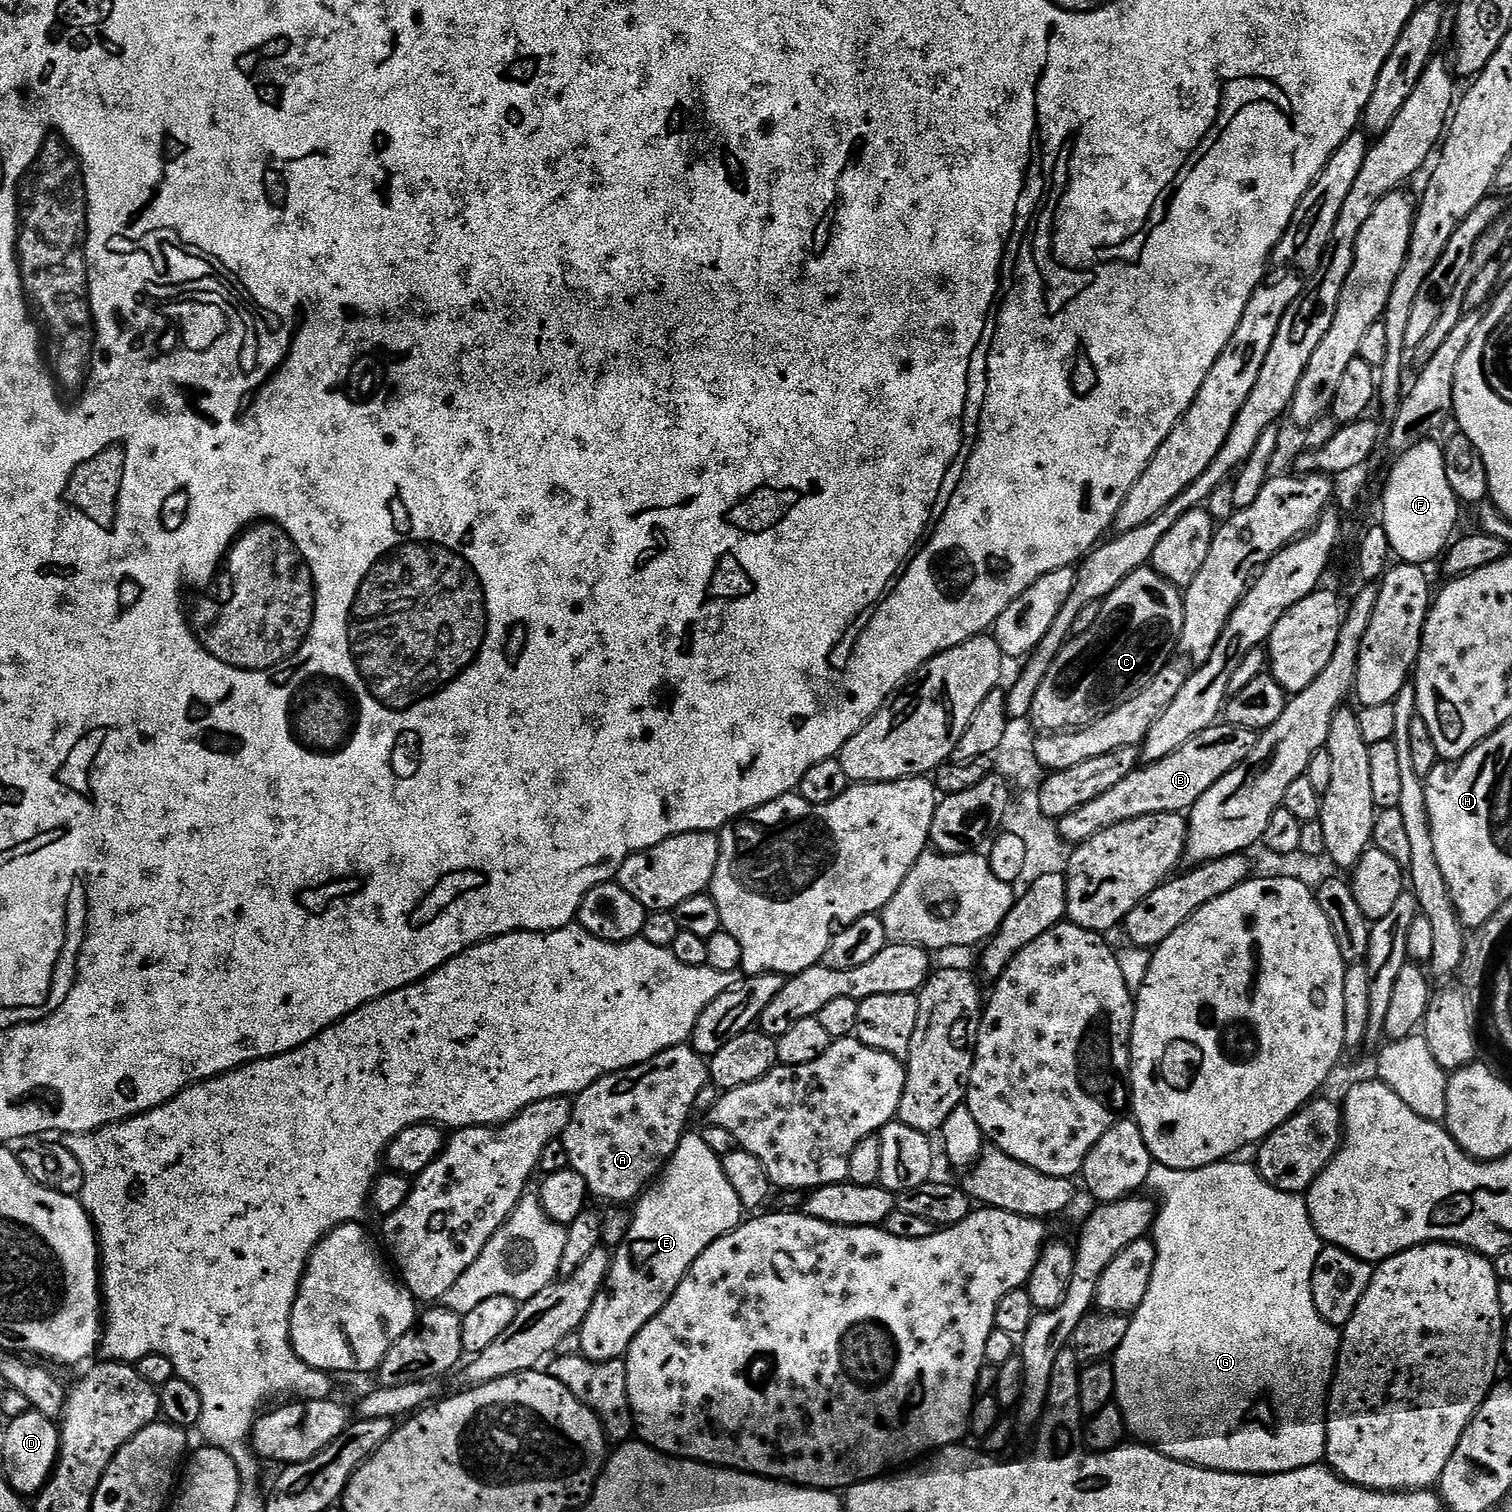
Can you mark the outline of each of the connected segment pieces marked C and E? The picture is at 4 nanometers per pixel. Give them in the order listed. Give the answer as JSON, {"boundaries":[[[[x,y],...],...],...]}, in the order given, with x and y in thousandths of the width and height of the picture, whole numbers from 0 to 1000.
{"boundaries":[[[[761,374],[750,377],[750,380],[745,382],[729,398],[726,411],[724,411],[718,419],[707,423],[697,435],[694,443],[692,443],[692,448],[689,448],[689,454],[687,454],[687,459],[684,459],[681,477],[683,481],[688,485],[718,481],[726,475],[739,470],[739,467],[747,464],[747,462],[758,456],[773,437],[778,433],[783,416],[783,395],[781,390],[766,380]]],[[[453,748],[435,780],[423,792],[420,797],[421,802],[418,804],[418,810],[416,811],[410,826],[405,831],[402,845],[399,846],[399,850],[397,851],[397,855],[393,858],[388,872],[384,875],[383,894],[393,901],[415,897],[415,892],[425,877],[427,877],[427,874],[432,873],[440,864],[464,827],[467,827],[467,824],[470,824],[480,815],[485,815],[491,808],[488,790],[485,790],[485,784],[483,784],[483,781],[480,780],[480,774],[478,774],[476,765],[472,763],[472,761],[470,761],[470,758],[467,758],[462,748],[458,748]]]]}

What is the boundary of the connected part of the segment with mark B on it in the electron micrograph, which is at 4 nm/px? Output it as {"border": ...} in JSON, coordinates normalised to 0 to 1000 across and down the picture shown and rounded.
{"border":[[[805,478],[802,481],[795,483],[787,491],[784,491],[776,499],[768,503],[763,503],[751,508],[737,522],[731,522],[724,530],[718,530],[718,533],[713,533],[708,538],[705,538],[700,544],[702,554],[708,559],[718,557],[724,552],[730,548],[737,546],[739,544],[747,544],[756,540],[765,540],[769,537],[785,538],[813,509],[816,509],[829,496],[831,485],[818,479]]]}

